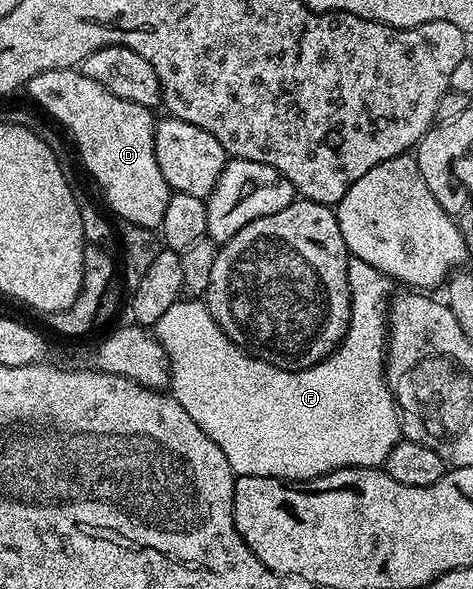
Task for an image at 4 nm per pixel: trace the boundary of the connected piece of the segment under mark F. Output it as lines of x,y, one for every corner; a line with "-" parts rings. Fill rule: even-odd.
351,258
348,265
348,281
350,282
350,319
346,322
346,336
338,344
338,350
334,351
327,359
321,359
316,365
305,367
303,371
288,371
284,367
274,367
265,363
257,355
247,354
243,348
237,347
234,342
222,332
216,325
214,313
207,307
205,302
194,297
183,297
156,321
152,328
152,334
164,349
166,359
170,362
169,390
174,400
182,406
184,413
220,445
224,457
228,457
228,465
234,470
235,476
259,475
260,477
272,477
273,479
285,479
287,481
301,481
304,479
315,479
326,475
330,471
339,471
345,467
377,467
381,468
386,462
388,453
392,453
394,446
400,442
400,412
394,402
393,395
388,393
386,377
384,374
384,356
388,342
388,300
391,298
391,280
380,274
375,267
364,261

